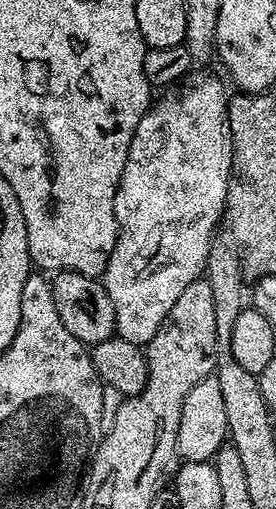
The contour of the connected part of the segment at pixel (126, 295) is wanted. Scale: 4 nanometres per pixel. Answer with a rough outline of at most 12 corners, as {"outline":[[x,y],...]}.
{"outline":[[227,82],[151,104],[100,278],[145,346],[206,260],[232,171]]}

